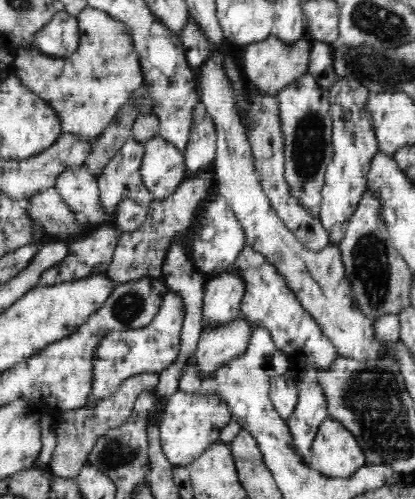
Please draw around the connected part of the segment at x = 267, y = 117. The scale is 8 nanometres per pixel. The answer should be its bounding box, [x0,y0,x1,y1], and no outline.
[245,82,331,253]

